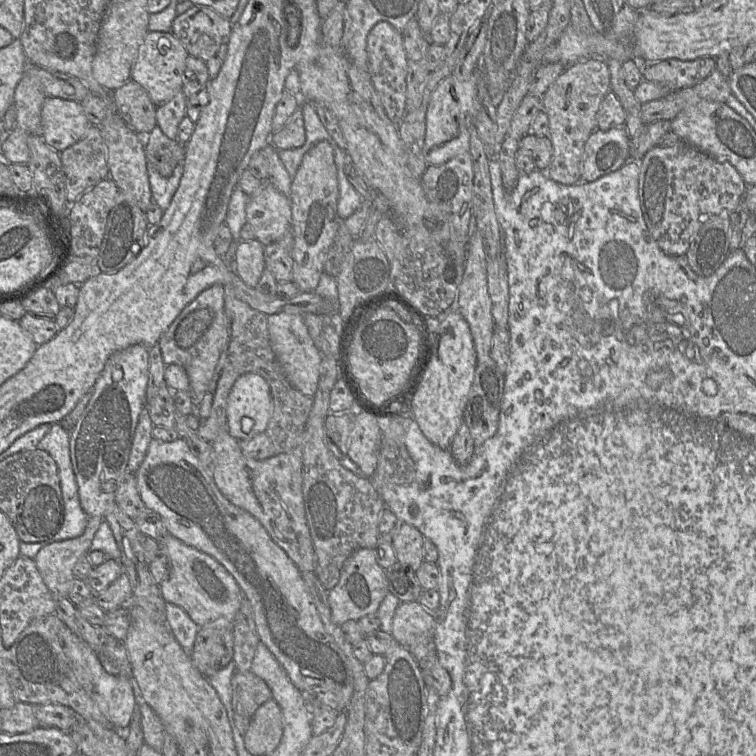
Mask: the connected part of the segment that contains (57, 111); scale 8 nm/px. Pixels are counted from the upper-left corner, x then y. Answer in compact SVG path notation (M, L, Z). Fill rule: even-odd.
M45 98L41 110L42 137L53 150L62 152L80 141L90 125L80 102Z

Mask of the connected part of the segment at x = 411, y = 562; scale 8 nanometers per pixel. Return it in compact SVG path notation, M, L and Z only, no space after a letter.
M402 523L391 543L397 561L416 571L424 562L424 541L425 537L417 528Z

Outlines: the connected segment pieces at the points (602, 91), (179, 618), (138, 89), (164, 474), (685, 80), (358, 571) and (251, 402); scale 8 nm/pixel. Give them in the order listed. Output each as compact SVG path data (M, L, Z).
M588 59L567 65L565 70L549 86L542 96L542 109L546 112L549 120L549 139L553 147L553 156L550 166L545 172L553 181L573 185L582 181L581 159L584 145L589 136L597 128L596 115L605 95L611 90L611 75L608 64L603 59Z
M166 602L165 609L168 627L185 653L190 656L199 626L179 606Z
M129 80L111 93L114 109L134 132L148 135L154 129L157 107L140 84Z
M153 438L148 446L147 453L142 464L134 474L142 501L148 509L156 512L161 517L168 533L178 538L186 545L196 548L197 550L200 550L215 558L234 577L237 584L242 590L243 596L248 599L251 605L260 642L266 645L267 648L271 651L273 656L277 659L277 661L287 673L293 685L299 691L303 691L313 687L336 689L341 693L343 702L348 705L353 694L353 675L350 669L349 661L343 651L337 646L332 636L329 635L325 630L323 622L317 612L317 608L306 589L304 580L301 575L302 572L289 558L286 552L271 539L263 525L249 512L232 504L219 491L211 475L210 469L204 468L202 466L198 458L191 452L187 443L181 438L178 438L173 442L163 442Z
M705 56L694 60L671 58L659 62L646 62L641 72L644 80L677 91L695 86L707 78L714 69L716 69L716 58Z
M372 548L356 550L343 564L337 585L328 591L331 620L341 626L348 620L376 614L381 602L389 592L385 569L377 562Z
M248 372L233 384L227 399L227 430L237 440L265 432L272 414L270 387L259 374Z

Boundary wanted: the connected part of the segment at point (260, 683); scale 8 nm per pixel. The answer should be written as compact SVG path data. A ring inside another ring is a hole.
M250 670L234 673L231 678L231 702L234 723L242 735L255 711L271 698L271 690L266 682Z

